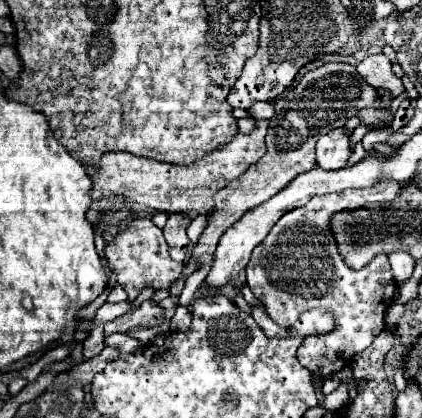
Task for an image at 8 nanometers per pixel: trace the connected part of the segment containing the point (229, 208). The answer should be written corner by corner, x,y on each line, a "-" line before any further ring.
324,63
314,71
308,71
298,85
294,85
284,97
280,97
278,103
274,105
276,115
270,119
266,135
266,145
268,145
266,155
256,165
252,165
244,175
232,181
232,185
226,185
216,195
220,197
220,203
216,203
216,211
208,215
208,223
192,251
192,259
198,261
196,271
212,261
220,235
232,223
236,223
248,209
254,209
256,205
280,193
296,175
306,173
316,165
314,147
322,133
342,127
360,109
372,107
376,101
378,101
378,91
358,75
354,65
348,63

